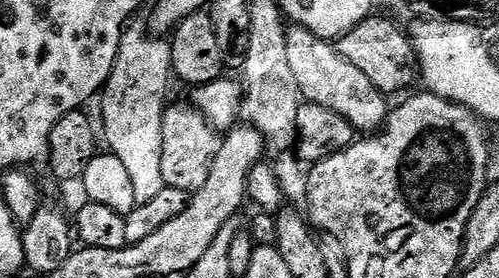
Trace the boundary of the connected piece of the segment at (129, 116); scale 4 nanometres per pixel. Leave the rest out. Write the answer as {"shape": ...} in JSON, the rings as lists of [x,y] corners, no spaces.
{"shape":[[[130,25],[122,32],[122,40],[120,41],[120,49],[116,53],[116,61],[112,73],[108,77],[105,87],[100,92],[100,100],[102,99],[102,123],[100,119],[100,131],[106,134],[106,143],[108,146],[109,154],[120,157],[120,162],[128,169],[128,174],[132,180],[132,189],[136,192],[136,201],[143,203],[144,201],[152,201],[160,193],[160,189],[164,189],[167,185],[164,181],[164,173],[160,170],[160,153],[162,152],[162,115],[166,112],[168,100],[166,100],[166,90],[169,89],[170,83],[172,84],[172,49],[169,42],[165,38],[155,37],[153,34],[141,31],[140,28]]]}

